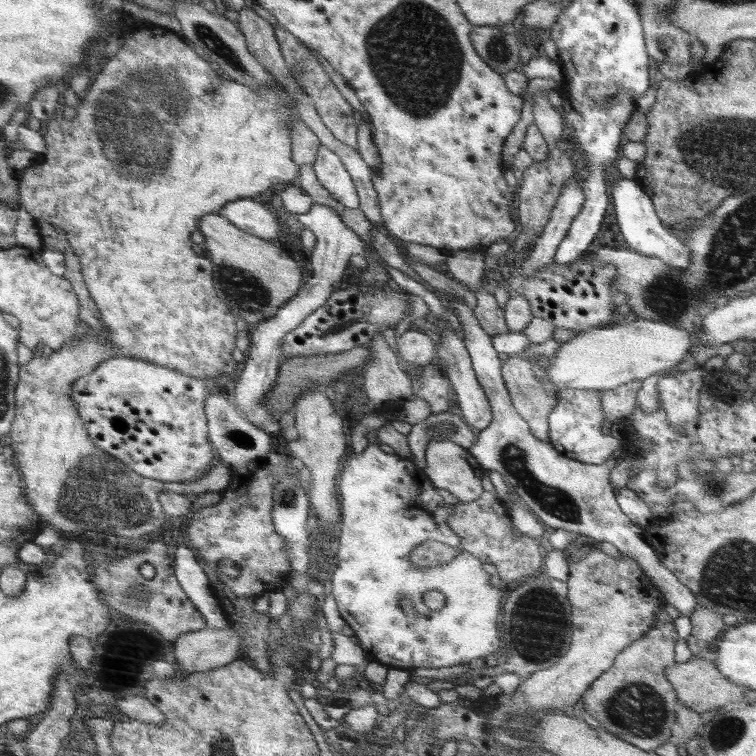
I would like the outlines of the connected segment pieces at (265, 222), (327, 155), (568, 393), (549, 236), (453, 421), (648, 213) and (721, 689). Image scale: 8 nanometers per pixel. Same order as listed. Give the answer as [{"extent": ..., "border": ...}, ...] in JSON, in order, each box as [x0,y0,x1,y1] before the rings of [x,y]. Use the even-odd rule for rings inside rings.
[{"extent":[217,199,280,240],"border":[[[254,199],[235,200],[226,204],[217,214],[227,217],[232,224],[254,236],[272,240],[280,236],[280,226],[276,222],[276,216],[266,206],[254,202]]]},{"extent":[312,144,360,209],"border":[[[321,144],[312,167],[320,184],[340,204],[349,209],[359,206],[360,197],[355,184],[341,158],[336,156],[332,150]]]},{"extent":[535,357,622,464],"border":[[[540,357],[535,367],[535,377],[544,384],[546,392],[557,400],[550,411],[549,422],[549,442],[562,455],[574,460],[579,460],[584,464],[602,464],[608,460],[608,456],[614,450],[621,450],[622,444],[618,444],[614,438],[602,434],[602,422],[606,414],[601,403],[600,394],[596,390],[572,390],[564,388],[553,394],[554,384],[548,380],[547,366],[551,362],[551,357]]]},{"extent":[518,176,585,275],"border":[[[581,176],[568,181],[558,197],[551,217],[544,227],[542,234],[536,238],[536,246],[528,259],[522,264],[518,272],[522,275],[534,275],[542,267],[552,263],[556,256],[558,246],[566,236],[571,222],[583,209],[585,194],[582,187]]]},{"extent":[407,411,477,469],"border":[[[444,411],[431,413],[424,420],[412,425],[407,439],[416,465],[424,469],[425,450],[433,440],[450,440],[468,450],[476,442],[477,436],[463,417]]]},{"extent":[612,177,692,270],"border":[[[623,177],[613,183],[612,202],[614,202],[614,212],[616,212],[616,222],[626,244],[630,246],[629,249],[645,256],[654,256],[654,258],[666,262],[674,270],[686,270],[690,266],[690,260],[692,260],[690,249],[666,230],[669,227],[658,218],[652,199],[632,178]]]},{"extent":[663,655,749,713],"border":[[[701,655],[688,662],[674,663],[672,666],[666,667],[663,674],[666,680],[674,685],[679,702],[699,713],[708,713],[720,707],[730,707],[743,699],[749,689],[741,684],[732,684],[731,680],[728,680],[727,676],[719,671],[718,665],[714,661],[706,660]]]}]

